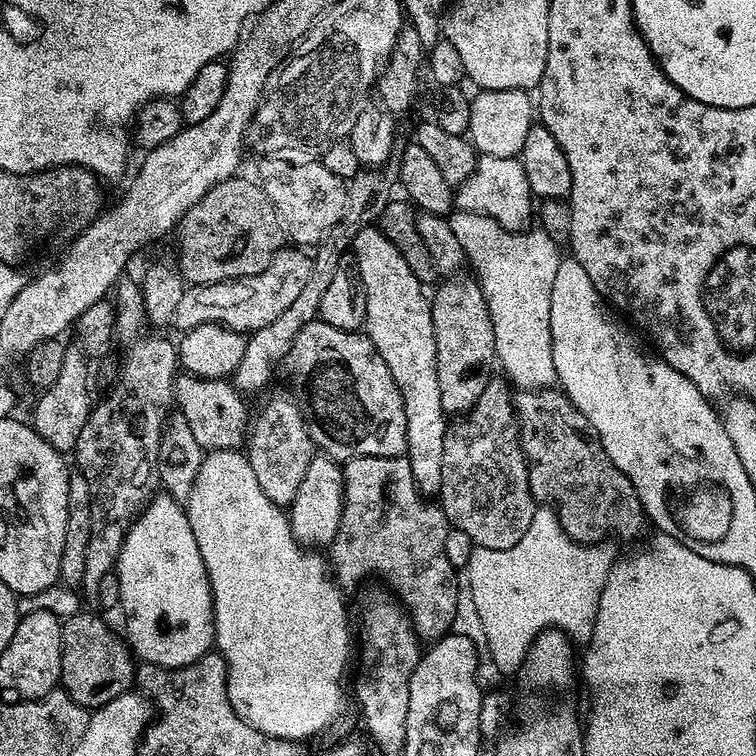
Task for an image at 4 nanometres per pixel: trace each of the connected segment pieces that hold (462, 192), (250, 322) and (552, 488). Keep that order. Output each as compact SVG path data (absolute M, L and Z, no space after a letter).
M480 156L476 169L465 181L455 189L455 207L461 213L473 216L489 216L503 228L524 230L529 227L528 219L534 216L534 197L530 190L530 182L526 178L526 170L515 156L510 158L494 158Z
M285 246L274 254L266 270L237 280L223 280L217 284L185 287L182 302L178 302L175 327L187 330L203 324L223 324L234 332L251 334L274 322L286 306L294 303L298 293L306 287L312 269L312 256L296 246Z
M537 388L535 390L520 390L515 393L514 407L516 410L516 423L520 430L520 448L524 451L524 458L528 461L528 485L532 491L532 497L541 505L551 506L555 509L556 517L560 520L560 526L564 528L565 533L580 544L597 545L607 541L611 532L617 532L624 540L632 540L646 525L646 517L644 515L644 507L638 498L638 494L634 490L634 486L630 482L630 478L626 478L626 474L622 474L622 470L618 470L618 466L614 466L614 462L610 462L610 458L606 454L606 450L602 446L602 442L598 438L598 434L594 430L594 426L590 426L590 422L586 418L586 414L582 414L573 404L568 401L563 391L551 388Z

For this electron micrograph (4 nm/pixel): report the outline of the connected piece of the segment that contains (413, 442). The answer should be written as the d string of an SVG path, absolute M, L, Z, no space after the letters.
M380 227L358 230L350 252L356 255L354 267L364 285L363 331L378 354L382 354L382 362L386 362L406 406L406 455L410 470L414 470L414 482L425 497L435 497L442 486L442 450L450 420L442 410L442 390L438 386L429 293L424 293L425 285L406 266L406 258L398 254L398 246L382 234Z

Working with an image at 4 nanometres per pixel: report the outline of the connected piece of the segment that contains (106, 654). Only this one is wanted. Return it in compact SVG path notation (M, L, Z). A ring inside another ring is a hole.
M81 610L74 615L67 617L63 621L60 629L62 634L62 666L60 667L60 684L63 691L74 698L82 707L95 710L104 704L108 704L114 698L118 698L123 692L129 691L133 687L136 679L137 661L134 653L127 643L103 620L100 616L95 616L92 612Z

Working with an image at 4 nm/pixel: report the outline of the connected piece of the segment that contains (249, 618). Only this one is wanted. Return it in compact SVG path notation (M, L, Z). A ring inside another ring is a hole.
M227 448L226 450L218 450L217 452L208 452L205 455L202 466L198 470L198 478L194 478L194 486L190 490L188 499L186 501L186 511L188 514L188 521L190 522L190 530L194 530L194 542L198 542L198 550L202 554L202 562L206 566L206 574L208 575L208 581L212 587L212 605L214 606L214 626L216 627L216 639L214 641L215 651L219 652L224 657L226 666L228 667L228 701L232 709L241 716L244 721L250 726L254 726L262 734L267 736L273 736L279 740L295 740L297 742L307 741L307 736L316 736L323 728L328 728L336 720L336 715L344 708L344 675L348 672L348 663L353 663L354 660L354 648L352 652L352 628L348 625L348 608L344 605L345 593L342 591L339 584L336 583L331 571L330 564L327 559L319 551L309 550L305 545L299 544L294 538L292 533L292 527L288 521L287 511L283 507L276 505L270 501L269 498L262 492L260 486L258 486L258 479L254 476L253 467L248 461L247 455L243 451L235 448Z

